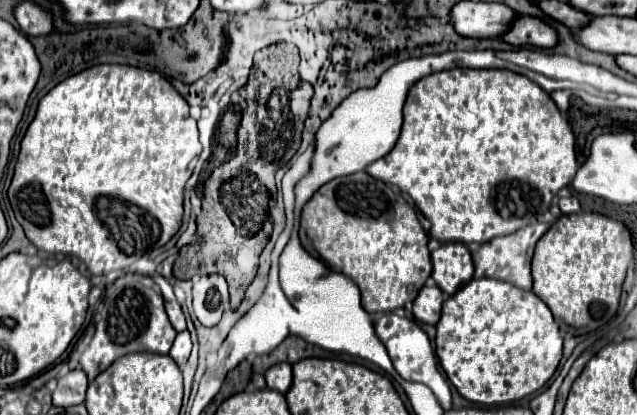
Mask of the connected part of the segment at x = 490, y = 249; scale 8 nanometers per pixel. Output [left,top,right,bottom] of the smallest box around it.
[473,224,551,290]

